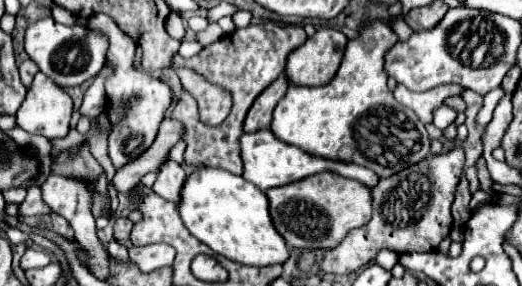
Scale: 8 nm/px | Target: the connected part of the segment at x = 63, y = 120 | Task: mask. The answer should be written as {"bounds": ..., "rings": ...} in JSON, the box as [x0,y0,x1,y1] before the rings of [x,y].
{"bounds":[17,72,73,138],"rings":[[[37,72],[17,112],[17,124],[29,134],[63,138],[69,132],[73,112],[71,96],[45,74]]]}

